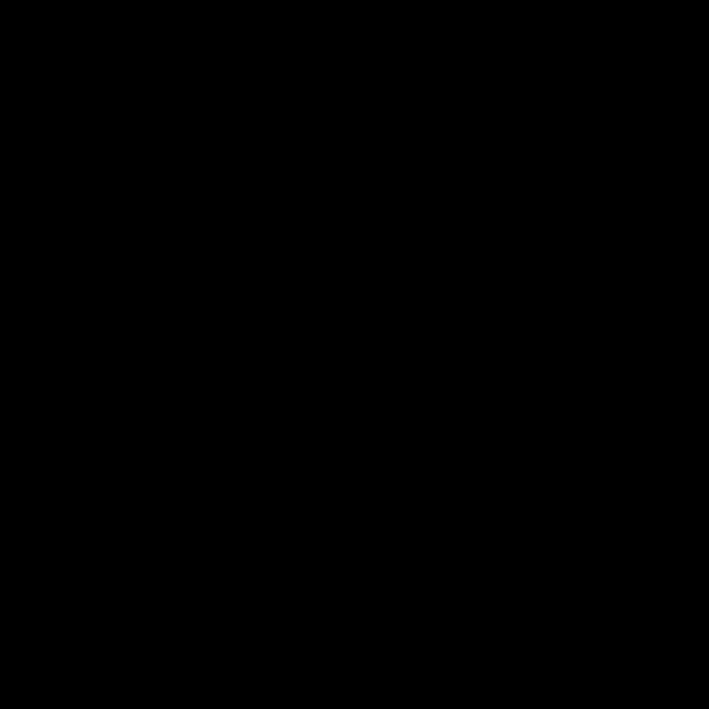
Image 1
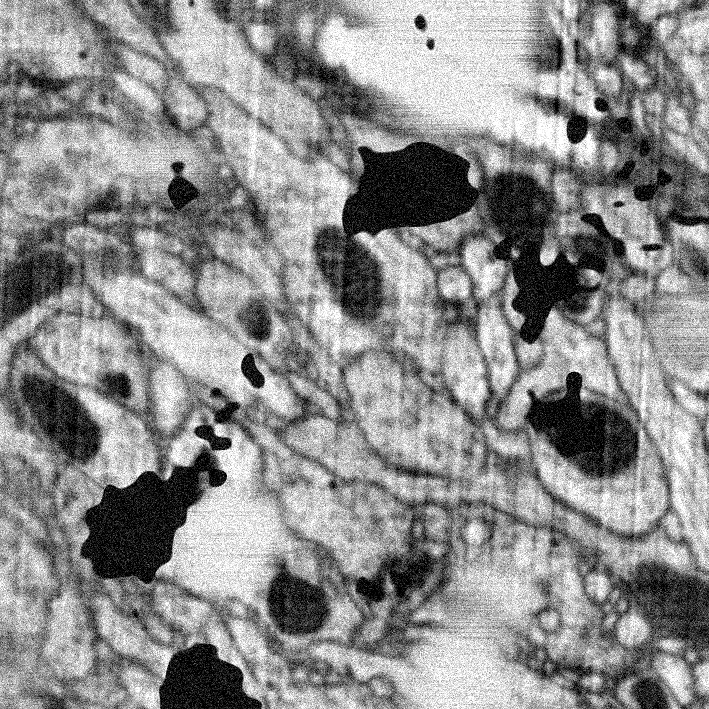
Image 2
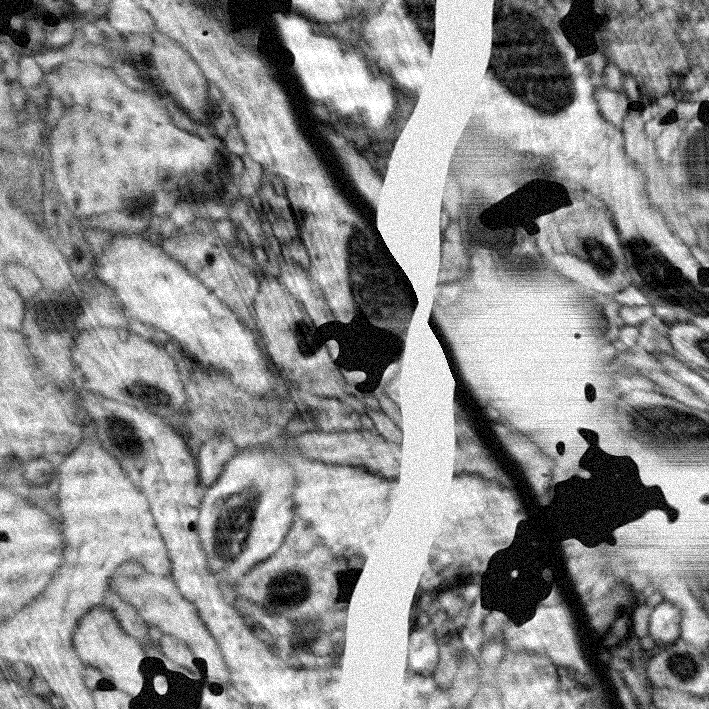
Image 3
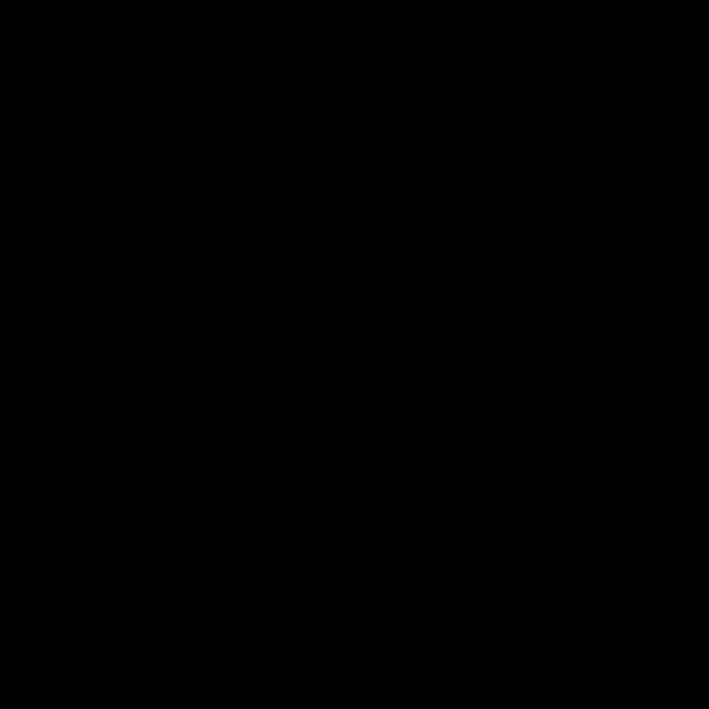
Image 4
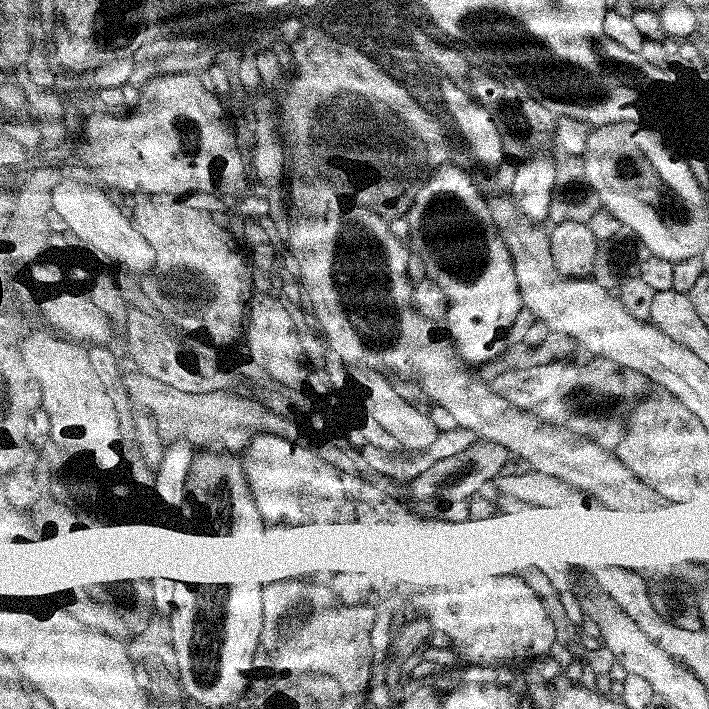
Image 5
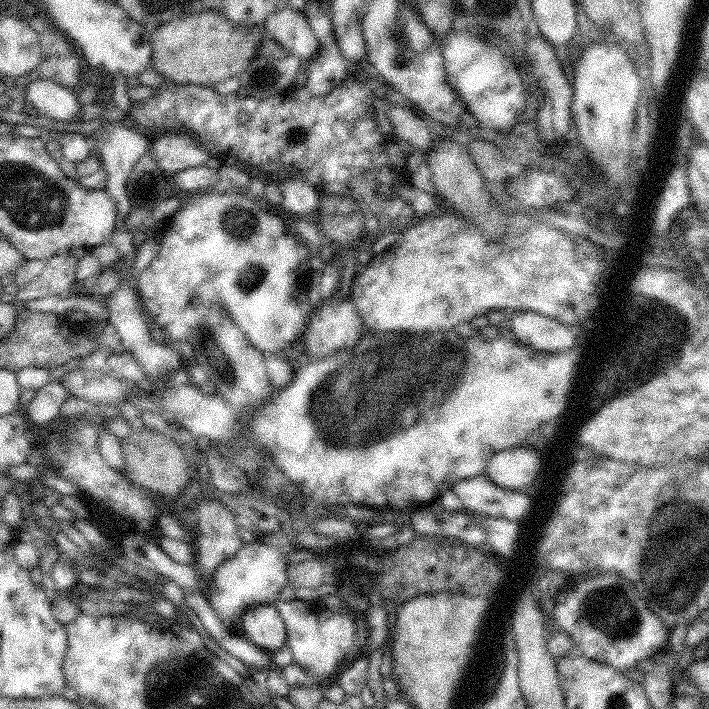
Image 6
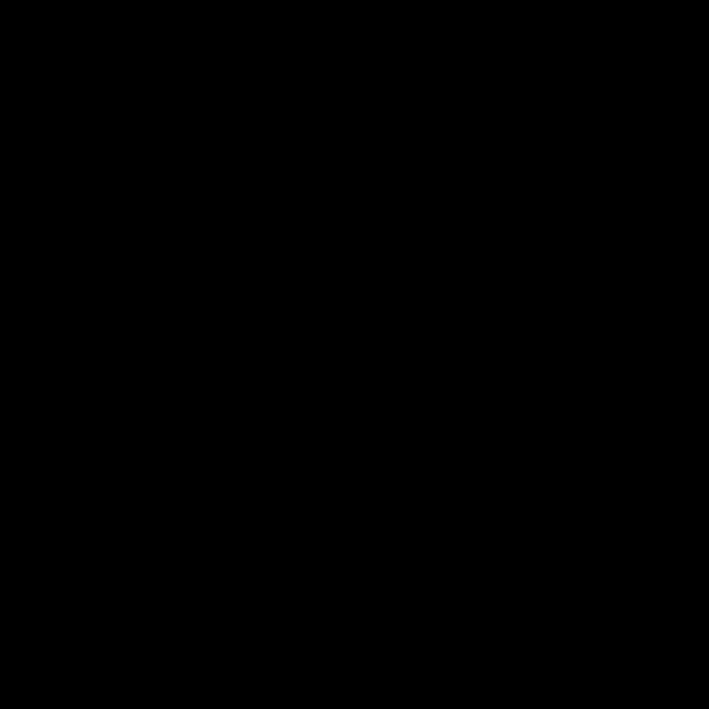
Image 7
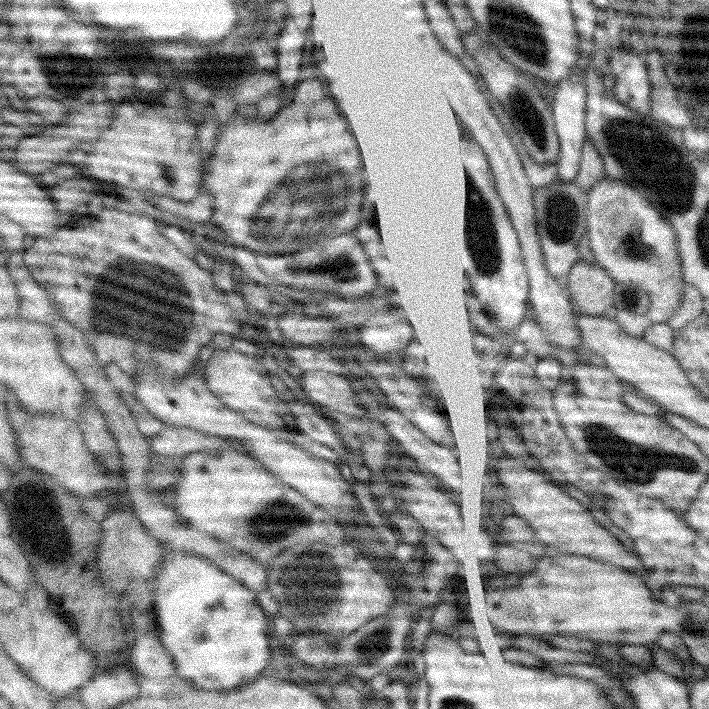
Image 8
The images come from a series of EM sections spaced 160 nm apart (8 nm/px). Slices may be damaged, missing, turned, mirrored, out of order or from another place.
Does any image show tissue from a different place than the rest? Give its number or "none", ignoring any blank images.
6

